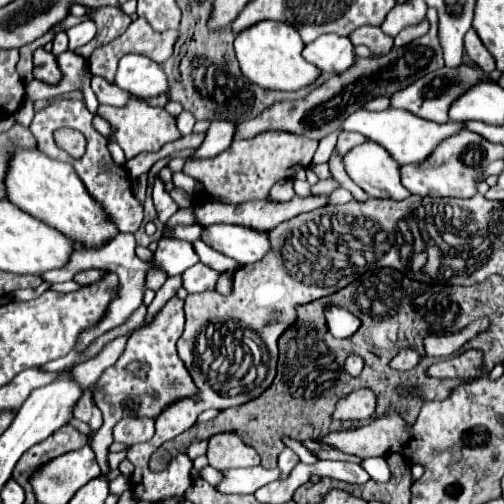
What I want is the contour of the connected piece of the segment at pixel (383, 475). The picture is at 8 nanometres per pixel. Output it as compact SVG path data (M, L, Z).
M382 457L364 459L360 465L362 465L362 469L364 469L374 481L384 483L386 479L390 479L390 469L386 467L386 459L382 459Z

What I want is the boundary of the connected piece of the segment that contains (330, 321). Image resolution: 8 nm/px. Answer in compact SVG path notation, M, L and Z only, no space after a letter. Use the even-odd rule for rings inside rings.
M330 305L326 309L326 327L336 339L346 339L358 331L360 319L342 307Z

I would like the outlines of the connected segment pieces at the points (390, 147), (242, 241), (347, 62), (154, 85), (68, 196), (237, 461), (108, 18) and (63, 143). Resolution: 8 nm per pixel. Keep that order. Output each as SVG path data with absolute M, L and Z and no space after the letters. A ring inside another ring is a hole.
M388 107L384 111L368 111L368 109L360 109L356 113L352 113L350 117L344 119L344 123L340 125L338 131L326 135L322 141L320 141L320 147L314 155L314 163L326 163L334 145L336 145L336 139L340 135L340 131L354 131L354 133L360 133L364 135L366 139L382 145L390 157L402 165L406 163L418 163L422 159L426 159L426 155L430 155L430 151L446 137L450 137L450 133L458 133L462 131L464 127L458 125L458 123L444 123L444 125L436 125L436 123L430 123L422 117L416 117L412 115L410 111L404 111L404 109L394 109L394 107Z
M208 225L202 229L200 239L238 265L256 263L270 249L266 233L242 225Z
M326 33L308 43L302 51L302 57L320 71L342 73L354 63L354 49L348 37Z
M124 55L116 71L116 85L134 97L152 99L170 93L168 77L162 67L142 55Z
M14 147L6 171L6 197L28 215L54 225L54 229L68 239L82 241L90 249L100 249L118 235L114 223L110 223L110 219L106 221L104 211L94 203L90 193L84 191L84 183L78 179L74 167L50 159L40 149Z
M218 433L208 443L208 464L218 471L256 467L260 465L260 457L236 433Z
M100 7L100 9L88 9L88 15L92 17L92 21L96 23L96 27L98 27L98 35L88 43L88 45L84 45L84 47L80 47L78 51L74 51L74 53L78 53L78 55L82 55L84 59L88 59L90 57L90 53L96 49L96 47L102 47L102 45L106 45L106 43L110 43L112 39L116 39L118 35L122 35L124 31L126 31L126 27L132 23L132 19L130 17L126 17L120 9L114 9L114 7Z
M62 128L56 131L56 143L68 151L74 159L80 159L86 153L86 139L82 133L75 129Z

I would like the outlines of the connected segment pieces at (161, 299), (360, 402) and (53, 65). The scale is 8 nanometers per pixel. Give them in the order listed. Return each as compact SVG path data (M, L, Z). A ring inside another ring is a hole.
M176 277L176 279L166 279L166 283L164 283L164 285L160 287L160 291L156 293L156 297L154 297L152 305L148 307L146 319L144 319L144 323L142 323L140 327L150 325L150 323L154 321L154 317L158 315L160 307L164 307L164 305L166 305L166 301L168 301L170 297L174 297L174 295L176 295L176 289L180 289L180 287L182 287L182 279L180 279L180 277Z
M360 389L340 399L334 411L334 419L368 419L374 415L374 407L376 407L374 393L370 389Z
M36 49L36 53L34 53L34 77L48 81L50 85L60 83L62 71L58 69L58 61L52 53L46 53L44 49Z

